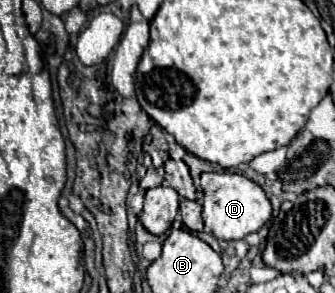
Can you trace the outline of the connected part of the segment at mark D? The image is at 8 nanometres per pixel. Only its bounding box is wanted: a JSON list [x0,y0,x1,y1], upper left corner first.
[202,172,272,240]

